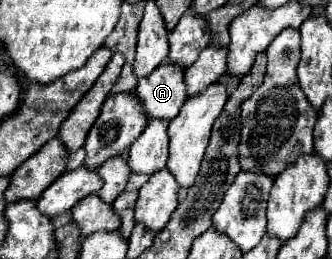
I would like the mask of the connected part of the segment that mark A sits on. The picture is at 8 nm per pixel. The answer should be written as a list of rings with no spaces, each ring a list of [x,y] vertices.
[[[161,63],[147,79],[139,79],[135,95],[147,117],[171,121],[187,99],[187,93],[183,93],[183,69]]]

